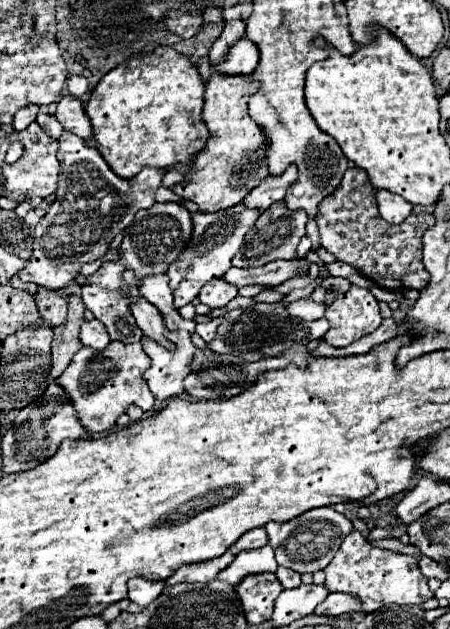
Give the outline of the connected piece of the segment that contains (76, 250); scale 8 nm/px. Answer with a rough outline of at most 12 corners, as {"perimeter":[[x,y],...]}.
{"perimeter":[[61,134],[57,200],[39,220],[23,282],[69,286],[123,218],[155,204],[167,172],[119,178]]}

